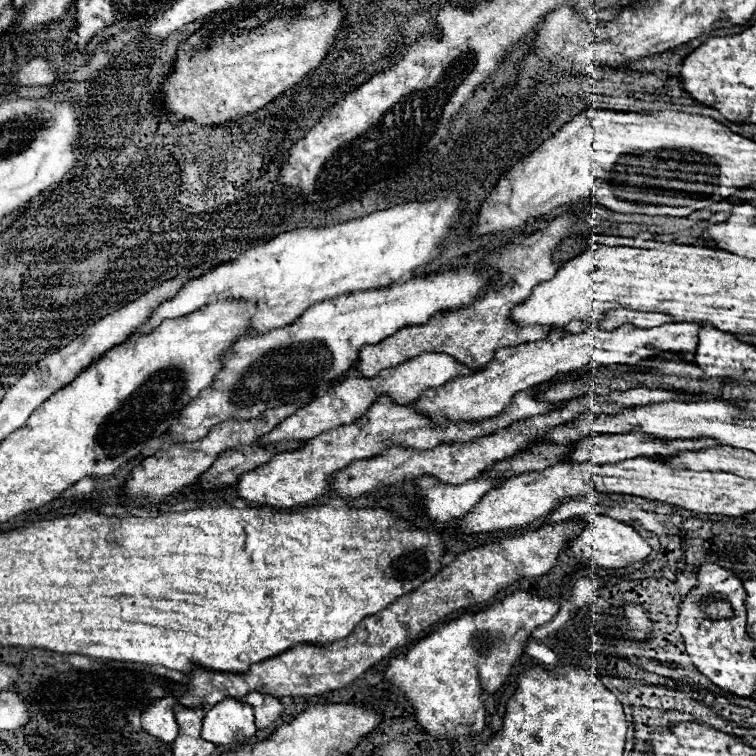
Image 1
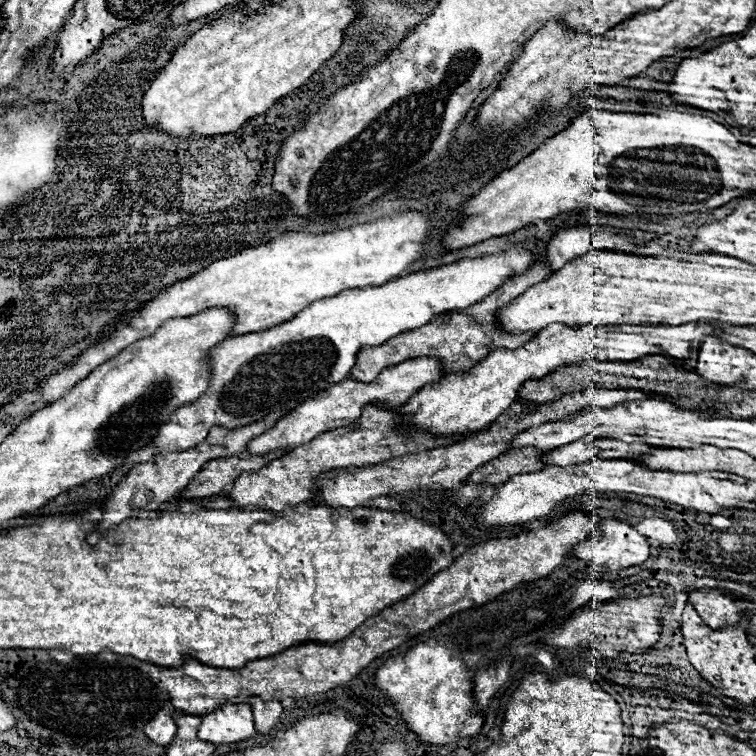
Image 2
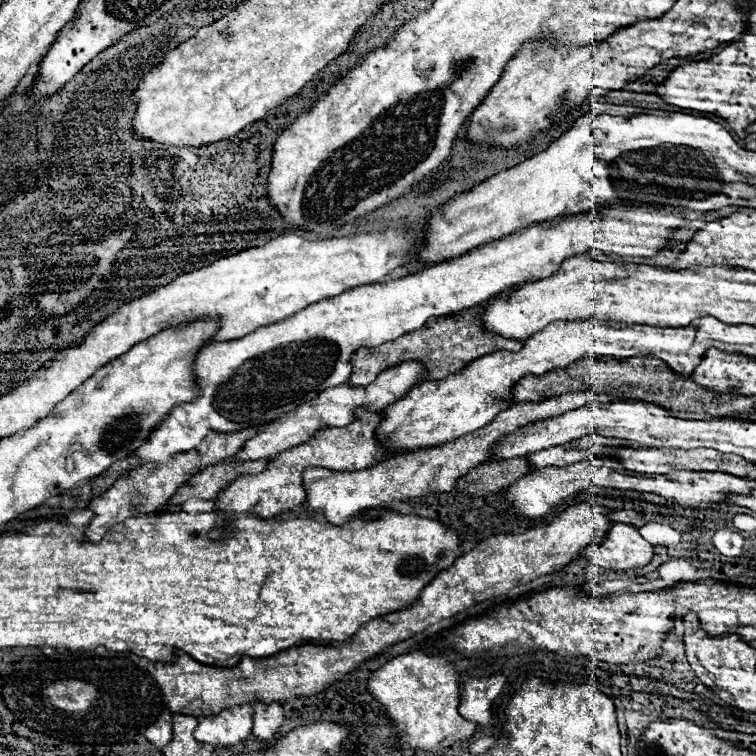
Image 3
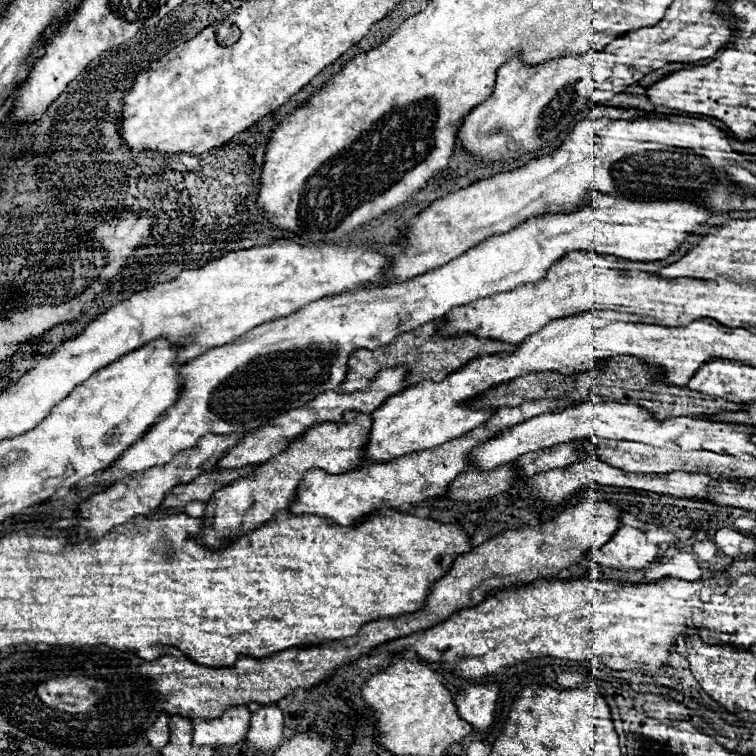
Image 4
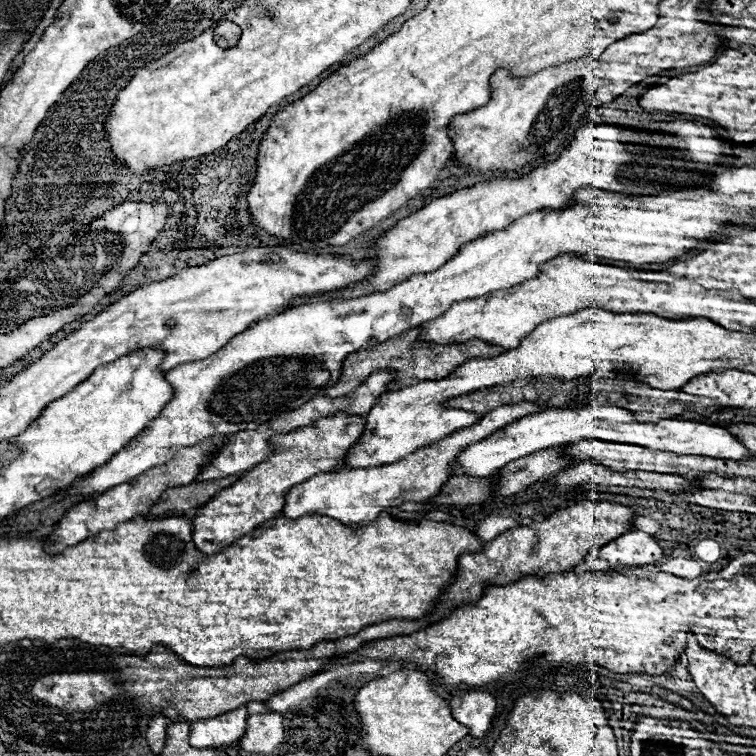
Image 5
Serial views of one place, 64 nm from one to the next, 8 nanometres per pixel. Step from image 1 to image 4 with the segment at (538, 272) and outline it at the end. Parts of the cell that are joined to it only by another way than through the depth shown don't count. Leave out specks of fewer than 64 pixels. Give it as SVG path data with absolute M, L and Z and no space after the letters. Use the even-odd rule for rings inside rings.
M434 320L434 322L428 322L408 334L402 334L398 338L394 338L390 344L384 344L376 350L366 350L366 348L360 348L360 350L354 350L348 358L348 374L346 374L346 380L338 386L340 392L356 392L356 390L362 390L366 388L372 378L384 370L384 368L396 368L396 366L402 366L402 368L408 368L408 374L406 374L406 380L404 384L406 386L412 386L412 384L418 384L422 380L432 380L432 382L440 382L444 380L448 374L456 372L458 368L462 368L466 362L474 360L476 356L492 356L492 354L500 354L500 352L514 352L516 346L514 344L506 344L506 342L498 342L498 340L488 340L488 338L476 338L476 336L462 336L462 338L442 338L438 336L438 324L440 320Z

